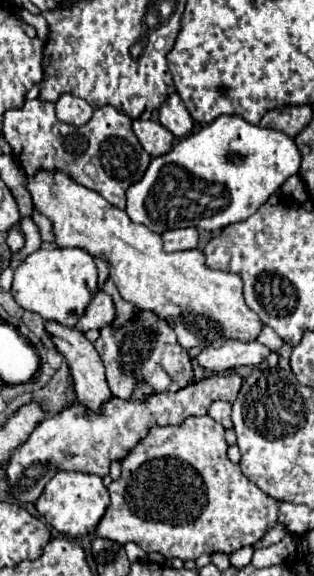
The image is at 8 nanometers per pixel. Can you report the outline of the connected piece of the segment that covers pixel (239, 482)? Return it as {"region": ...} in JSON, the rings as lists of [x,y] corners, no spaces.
{"region":[[[210,416],[188,418],[180,426],[154,426],[134,452],[122,460],[120,480],[108,486],[112,502],[96,526],[96,536],[118,544],[136,542],[144,552],[160,552],[166,558],[180,560],[196,560],[202,554],[214,552],[232,554],[242,546],[254,546],[276,524],[278,502],[244,478],[240,466],[232,464],[226,452],[224,428]]]}

